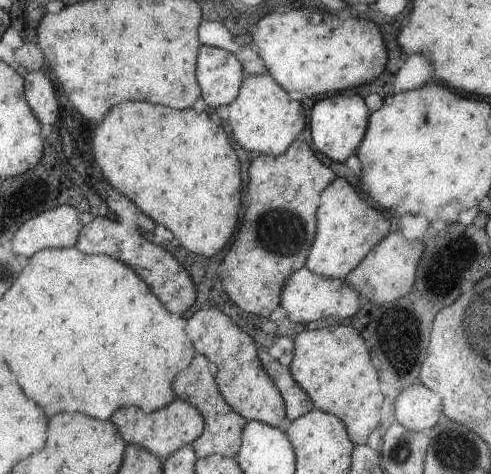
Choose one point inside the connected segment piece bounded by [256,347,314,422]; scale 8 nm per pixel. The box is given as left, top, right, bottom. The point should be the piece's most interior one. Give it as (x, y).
(296, 401)

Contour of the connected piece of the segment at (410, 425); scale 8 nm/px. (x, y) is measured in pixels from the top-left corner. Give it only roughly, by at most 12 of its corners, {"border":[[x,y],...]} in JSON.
{"border":[[421,384],[402,388],[396,422],[425,432],[443,417],[440,397]]}

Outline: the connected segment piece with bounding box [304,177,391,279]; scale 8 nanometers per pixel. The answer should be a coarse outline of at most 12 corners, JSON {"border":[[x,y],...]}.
{"border":[[343,178],[323,190],[305,268],[347,273],[389,222]]}

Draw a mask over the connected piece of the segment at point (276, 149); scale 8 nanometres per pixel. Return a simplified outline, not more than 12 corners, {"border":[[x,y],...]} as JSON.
{"border":[[267,72],[244,75],[227,105],[231,136],[253,155],[287,150],[305,126]]}

